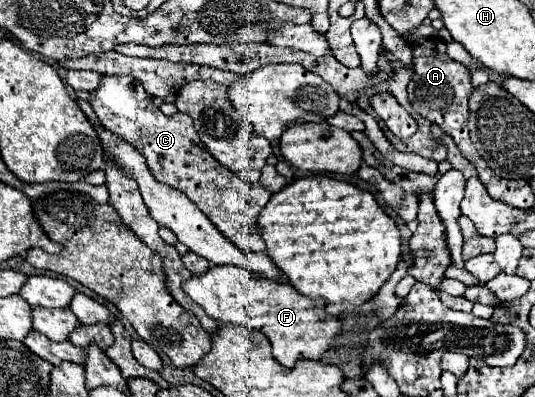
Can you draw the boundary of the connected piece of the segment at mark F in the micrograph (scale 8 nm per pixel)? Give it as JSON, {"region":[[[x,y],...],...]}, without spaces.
{"region":[[[211,267],[207,273],[193,275],[191,281],[183,283],[183,291],[187,291],[187,295],[217,323],[243,325],[261,331],[273,347],[273,357],[285,367],[293,367],[295,361],[303,357],[321,359],[329,349],[331,339],[341,333],[341,321],[327,315],[323,307],[315,305],[309,297],[303,297],[293,285],[253,277],[253,273],[243,267]]]}

